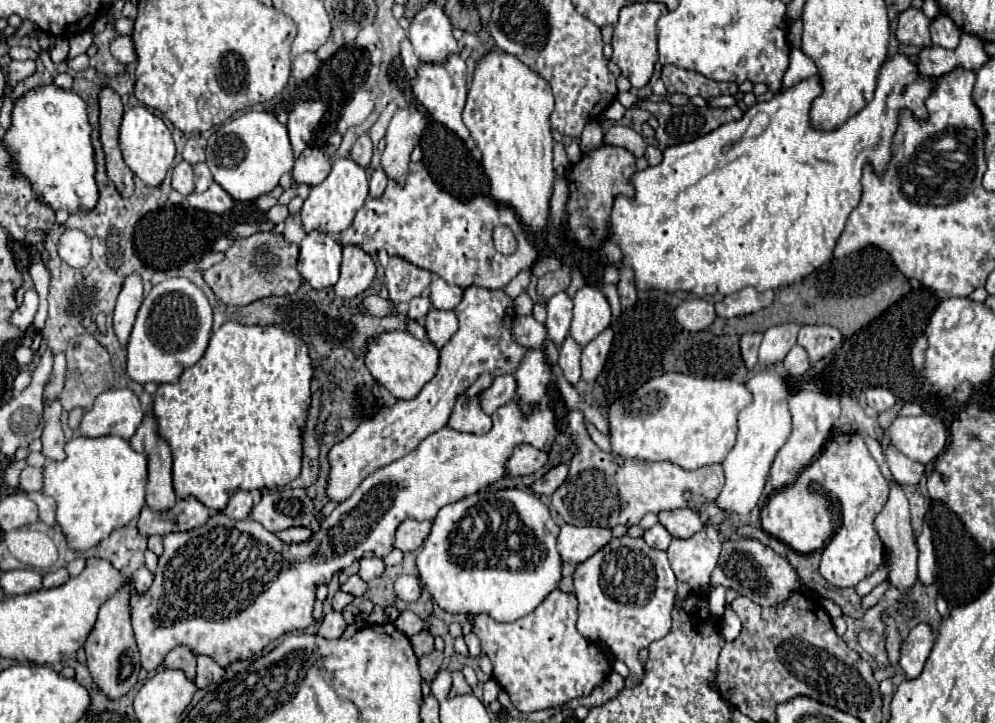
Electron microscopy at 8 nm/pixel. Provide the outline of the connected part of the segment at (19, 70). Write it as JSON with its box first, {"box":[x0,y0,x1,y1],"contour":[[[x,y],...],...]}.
{"box":[8,59,36,85],"contour":[[[28,59],[28,61],[12,61],[10,67],[8,67],[8,75],[10,75],[12,83],[16,85],[18,81],[26,79],[28,75],[32,75],[34,69],[36,69],[36,63],[32,59]]]}

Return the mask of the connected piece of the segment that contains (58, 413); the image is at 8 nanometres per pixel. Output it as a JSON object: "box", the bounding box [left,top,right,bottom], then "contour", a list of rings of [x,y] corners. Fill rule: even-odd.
{"box":[42,399,66,461],"contour":[[[50,399],[44,403],[44,423],[42,423],[42,455],[48,461],[62,461],[66,459],[64,445],[66,437],[62,431],[62,405],[58,399]]]}

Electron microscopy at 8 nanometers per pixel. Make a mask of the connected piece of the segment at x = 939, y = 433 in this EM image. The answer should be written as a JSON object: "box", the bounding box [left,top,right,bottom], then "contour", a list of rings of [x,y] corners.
{"box":[890,415,948,463],"contour":[[[938,415],[896,417],[890,425],[890,439],[906,457],[920,463],[930,463],[946,447],[948,421]]]}

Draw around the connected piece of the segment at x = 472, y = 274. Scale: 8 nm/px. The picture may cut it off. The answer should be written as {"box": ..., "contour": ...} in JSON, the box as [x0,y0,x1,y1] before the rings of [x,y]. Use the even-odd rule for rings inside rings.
{"box":[340,161,538,289],"contour":[[[422,161],[408,165],[408,175],[406,175],[404,185],[398,185],[394,179],[390,179],[382,197],[368,197],[362,211],[356,213],[354,223],[346,231],[340,233],[340,241],[342,241],[342,245],[348,245],[348,243],[360,245],[366,253],[376,253],[376,251],[386,249],[388,255],[402,257],[408,263],[412,263],[420,269],[426,269],[426,271],[442,277],[446,283],[458,285],[462,289],[472,287],[472,285],[484,287],[484,289],[504,289],[506,283],[512,277],[516,277],[520,271],[532,269],[532,265],[538,257],[536,247],[528,241],[522,223],[518,221],[516,213],[508,205],[500,205],[492,197],[484,197],[484,195],[476,195],[466,201],[450,195],[448,191],[440,189],[434,183],[434,179],[430,177],[430,173],[426,171]],[[496,225],[508,225],[514,231],[516,241],[518,241],[518,249],[514,255],[502,255],[494,249],[492,229]]]}

